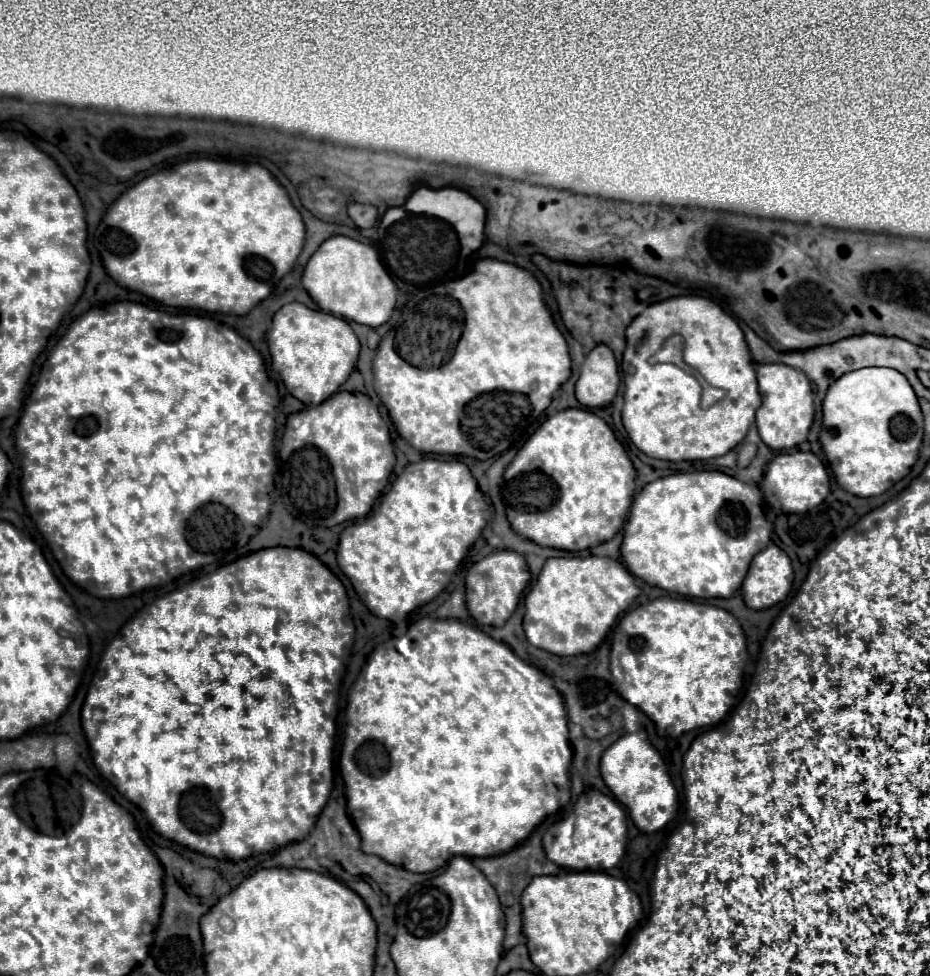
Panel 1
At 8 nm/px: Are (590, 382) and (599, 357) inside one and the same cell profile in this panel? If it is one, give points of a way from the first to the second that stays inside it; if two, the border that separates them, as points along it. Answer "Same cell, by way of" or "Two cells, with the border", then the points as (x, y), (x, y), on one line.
Same cell, by way of (586, 368)

